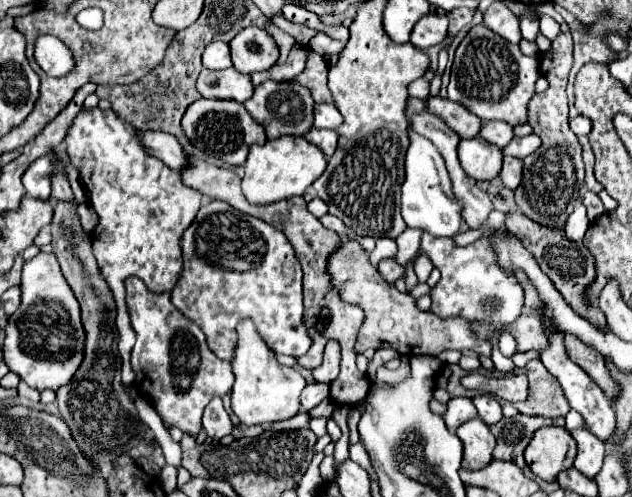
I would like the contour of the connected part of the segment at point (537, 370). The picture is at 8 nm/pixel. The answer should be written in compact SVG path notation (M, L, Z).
M531 360L525 368L519 368L515 372L523 372L529 378L527 400L515 404L521 414L557 418L565 416L571 410L559 382L541 366L539 360Z

